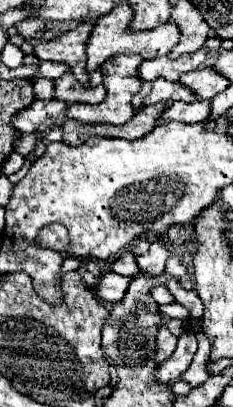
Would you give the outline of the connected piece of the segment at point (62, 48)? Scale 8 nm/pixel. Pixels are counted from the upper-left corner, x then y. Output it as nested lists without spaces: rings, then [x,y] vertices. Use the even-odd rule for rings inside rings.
[[[80,23],[78,27],[62,33],[60,37],[36,45],[34,55],[38,59],[48,61],[62,61],[72,67],[72,73],[82,85],[88,85],[90,73],[86,73],[86,37],[94,29],[94,23]]]

